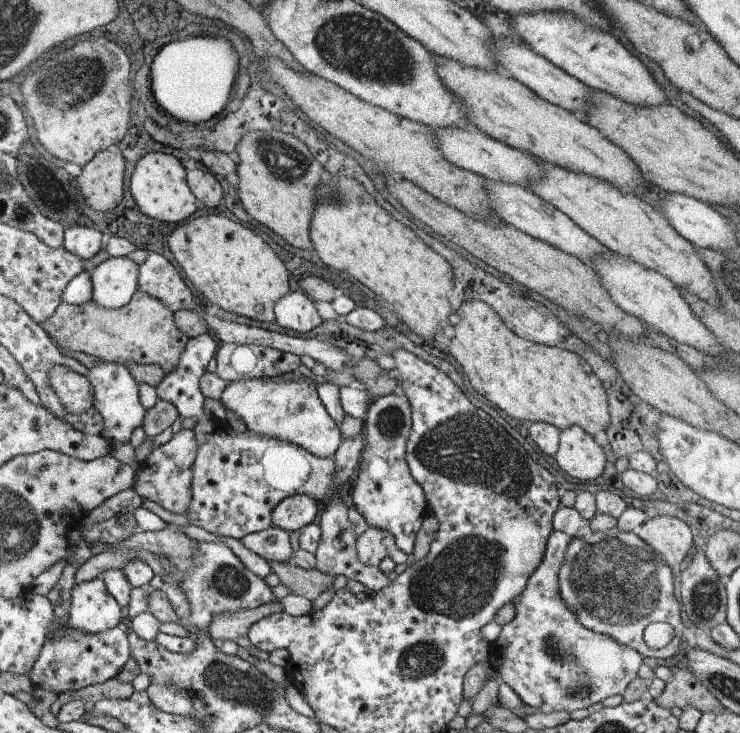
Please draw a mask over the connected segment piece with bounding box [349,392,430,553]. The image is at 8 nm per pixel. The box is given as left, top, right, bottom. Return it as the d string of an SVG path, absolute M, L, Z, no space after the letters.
M393 392L373 399L364 418L364 450L351 481L349 498L350 504L369 526L390 532L396 546L406 553L413 552L416 533L427 517L427 506L430 504L423 487L412 478L406 460L411 426L412 412L406 395Z

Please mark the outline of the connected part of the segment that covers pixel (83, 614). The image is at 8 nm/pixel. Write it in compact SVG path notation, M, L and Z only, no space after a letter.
M101 577L73 586L68 620L61 626L98 634L118 626L122 608Z

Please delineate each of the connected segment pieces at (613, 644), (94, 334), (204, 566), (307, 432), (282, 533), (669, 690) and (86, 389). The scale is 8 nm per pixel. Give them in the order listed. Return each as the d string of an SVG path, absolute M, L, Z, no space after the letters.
M565 532L552 533L552 542L548 542L548 558L543 558L544 566L532 574L532 582L527 582L520 596L512 602L516 616L502 627L497 642L491 644L491 662L496 676L506 683L532 710L549 712L566 711L567 713L588 708L596 702L602 702L614 694L623 695L627 686L635 680L636 672L642 664L639 651L626 646L606 634L585 629L576 615L566 608L560 598L559 573L564 565L564 558L573 537Z
M138 290L126 306L114 310L92 301L80 305L60 304L55 314L40 326L62 349L90 354L101 361L120 363L125 367L158 364L168 374L179 364L189 340L174 320L175 314L159 298Z
M200 542L192 562L196 564L192 572L182 573L184 578L182 588L192 612L188 618L179 619L178 623L193 633L198 630L208 630L214 614L234 614L258 608L260 604L274 600L270 586L268 584L264 586L264 580L260 575L248 570L248 567L240 562L238 555L222 542Z
M296 373L295 377L294 380L282 380L275 377L242 379L229 383L219 400L226 411L234 412L238 418L242 418L248 431L254 434L263 434L270 438L279 438L297 444L318 458L335 456L334 452L340 448L340 428L336 420L332 418L322 399L318 398L316 388L312 388L316 384L299 373Z
M270 527L241 538L244 546L270 562L292 561L290 533L278 527Z
M677 665L671 668L672 676L667 682L666 688L653 701L658 706L671 709L678 706L682 710L686 708L697 708L700 712L716 710L724 712L724 705L696 679L687 667Z
M56 366L50 370L50 386L68 412L82 414L94 407L94 396L90 392L91 381L66 366Z

